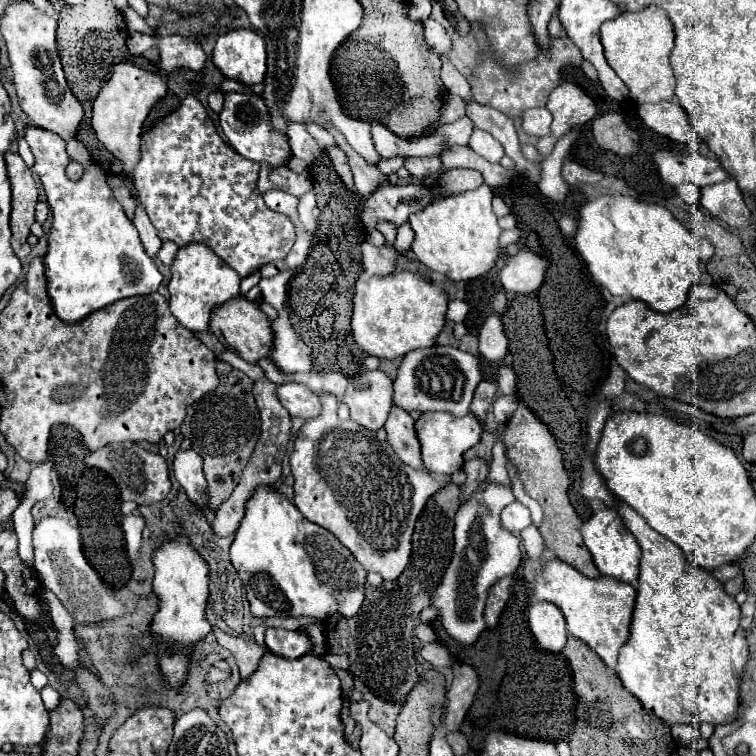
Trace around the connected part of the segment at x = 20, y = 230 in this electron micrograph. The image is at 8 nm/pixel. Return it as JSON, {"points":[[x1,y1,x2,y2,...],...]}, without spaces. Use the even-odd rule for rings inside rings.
{"points":[[16,150,6,152,8,178,12,184,12,214,10,214,10,230,12,230,12,250,24,260,32,252,26,238,30,234,30,226,34,224,34,208,38,202,38,190,34,176,26,162,20,158]]}

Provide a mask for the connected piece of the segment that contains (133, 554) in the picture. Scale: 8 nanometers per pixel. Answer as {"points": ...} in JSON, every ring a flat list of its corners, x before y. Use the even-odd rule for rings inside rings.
{"points":[[130,514,124,516,122,522,124,534,126,534,126,542,128,542,128,554,130,558,138,558,138,550,140,550,140,542,142,542,142,528,144,528,144,518]]}

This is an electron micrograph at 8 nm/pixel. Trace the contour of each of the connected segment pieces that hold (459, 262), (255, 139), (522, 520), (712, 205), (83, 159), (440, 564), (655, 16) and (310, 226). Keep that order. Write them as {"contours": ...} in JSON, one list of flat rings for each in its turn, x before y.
{"contours":[[[482,184,476,190,436,200,422,212,412,214,410,226,416,234,412,252,416,258,432,272,444,274,450,280,472,280,486,274,500,254,498,238,502,234,498,218,492,212,492,198,492,188]],[[228,92,224,94,224,108,218,116,220,116,220,126,222,126,224,136,236,148,236,152,246,156,248,160,254,160,254,162,266,160,270,166,278,166,280,162,290,158,288,140,282,134,272,132,268,108,258,96,248,96,242,92]],[[514,500,510,506,506,506,506,508,502,510,500,522,502,522,504,530,508,530,508,532,512,532,512,534,518,534,518,532,522,532,524,528,528,528,528,526,532,524,532,520,530,520,530,510,528,510,522,502]],[[728,178,720,184,710,184,708,188,702,188,700,204,718,220,726,222,728,226,742,228,748,222,750,210,746,208,742,200,742,192,734,178]],[[70,140,70,142,68,142,68,146,66,146,66,150,68,150,70,158,72,158,72,160,76,160,78,164,82,164,84,168,88,168,88,166,92,164,90,154,88,154,86,146,84,146,80,140]],[[448,484,444,486,440,492,436,492,428,504,424,506,418,522,416,522,416,530,412,534,412,556,410,556,410,564,408,568,398,576,398,580,388,586,388,582,382,582,380,586,366,586,366,598,362,608,358,610,356,616,352,618,342,618,342,616,332,616,324,622,324,630,326,630,326,638,328,638,328,650,336,652,336,654,346,654,350,668,348,674,352,676,352,680,360,680,364,682,370,692,374,692,376,696,402,704,406,694,414,688,414,684,418,682,418,662,414,658,414,642,412,642,412,630,420,624,420,612,430,606,432,602,432,592,436,590,436,586,440,584,444,570,448,568,452,554,454,554,454,514,460,508,460,488,456,484]],[[648,6,642,12,622,12,616,20,608,20,602,24,602,46,604,56,610,64,610,68,622,78,622,82,630,90,630,98,634,102,662,102,674,98,676,88,676,74,670,66,670,52,674,48,674,28,668,16,658,6]],[[313,188,299,198,299,218,305,229,310,233,313,233,313,230,317,227,316,220,312,215,312,209,316,206,316,204,316,195]]]}

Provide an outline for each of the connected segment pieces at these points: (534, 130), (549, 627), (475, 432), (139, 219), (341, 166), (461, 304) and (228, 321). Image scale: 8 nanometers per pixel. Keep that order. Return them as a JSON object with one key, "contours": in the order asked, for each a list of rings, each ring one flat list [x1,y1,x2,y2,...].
{"contours":[[[530,108,522,116,524,132,532,134,536,138,540,138,542,134,546,136,550,132,550,124,552,124,552,116,546,108]],[[536,602,528,612,534,638,544,650,560,652,566,644,566,620,562,610,552,602]],[[426,412,416,420,416,430,422,444,424,468,432,474,454,474,464,464,462,454,480,442,484,426,472,412,468,412,468,416,452,416,450,412]],[[136,202,134,226,136,226,138,234,140,234,140,240,142,240,142,246,144,246,146,254,148,254,150,258,156,258,156,252,160,250,160,246,162,246,162,240,158,238,158,234,156,234,156,228,152,226,152,222,150,222,148,214,144,212,144,206,142,206,142,204,138,204,138,202]],[[332,148,332,150,328,150,328,156,330,156,330,160,332,160,332,164,334,164,334,170,338,172,340,180,344,182,344,186,346,186,350,192,354,192,354,194,356,194,356,188,354,188,354,178,352,178,352,172,350,172,348,160,346,160,346,156,342,154,342,150]],[[457,299,449,301,446,311,446,320,448,320,448,322,458,324,458,322,462,322,462,320,464,320,464,316,468,314,468,311,469,307,464,301]],[[236,296,232,300,228,300,226,304,218,306,212,310,210,316,210,332,214,336,220,338,220,332,224,336,224,340,228,342,226,346,232,348,238,356,242,356,246,362,256,362,260,358,266,358,272,350,272,326,270,326,270,318,258,310,258,306,250,300,246,300,244,296]]]}

